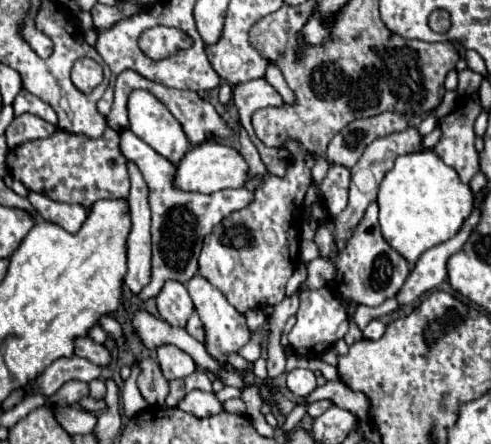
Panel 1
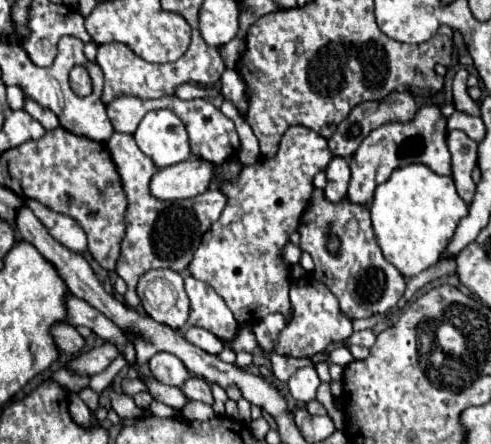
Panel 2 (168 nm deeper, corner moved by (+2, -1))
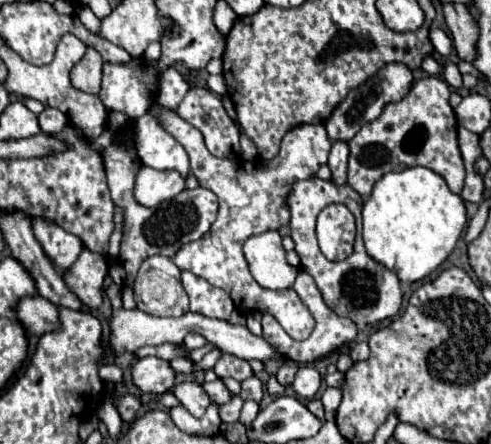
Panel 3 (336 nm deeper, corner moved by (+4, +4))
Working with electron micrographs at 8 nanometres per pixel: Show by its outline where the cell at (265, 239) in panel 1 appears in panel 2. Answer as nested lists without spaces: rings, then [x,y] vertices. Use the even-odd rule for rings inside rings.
[[[291,126],[283,134],[279,152],[273,158],[261,158],[251,166],[243,166],[235,180],[221,184],[221,192],[227,198],[227,206],[221,218],[203,236],[187,270],[193,278],[209,284],[225,300],[239,324],[255,324],[257,320],[273,312],[283,314],[285,322],[291,320],[293,306],[289,302],[289,266],[279,260],[279,252],[283,250],[283,244],[289,242],[289,234],[299,226],[299,216],[305,212],[307,200],[315,190],[315,174],[325,170],[331,158],[333,154],[321,134],[305,126]]]

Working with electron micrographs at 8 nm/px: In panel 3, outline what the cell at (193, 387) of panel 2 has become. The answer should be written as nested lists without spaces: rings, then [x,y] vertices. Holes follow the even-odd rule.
[[[237,395],[237,399],[229,401],[227,405],[221,405],[221,407],[219,407],[219,417],[221,417],[221,421],[223,421],[223,423],[235,423],[235,421],[239,419],[241,405],[243,405],[243,401],[241,401],[239,395]]]

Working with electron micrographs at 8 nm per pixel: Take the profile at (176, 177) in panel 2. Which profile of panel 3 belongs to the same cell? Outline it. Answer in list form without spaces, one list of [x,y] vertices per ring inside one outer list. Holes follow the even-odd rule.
[[[141,167],[135,181],[135,199],[145,207],[155,207],[179,195],[185,189],[185,177],[177,171],[159,171],[151,167]]]

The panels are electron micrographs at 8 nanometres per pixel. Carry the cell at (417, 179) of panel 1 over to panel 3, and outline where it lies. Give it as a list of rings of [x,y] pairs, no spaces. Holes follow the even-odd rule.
[[[409,167],[383,175],[363,205],[363,241],[367,253],[397,273],[399,281],[419,281],[453,251],[467,225],[465,203],[449,191],[445,179],[427,167]]]

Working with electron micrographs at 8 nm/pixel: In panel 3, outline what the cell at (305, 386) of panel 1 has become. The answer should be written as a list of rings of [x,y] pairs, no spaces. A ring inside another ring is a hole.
[[[311,365],[301,367],[297,371],[297,375],[295,375],[293,389],[295,389],[295,393],[299,397],[313,399],[319,393],[319,389],[321,389],[321,375],[319,375],[319,371],[315,367],[311,367]]]

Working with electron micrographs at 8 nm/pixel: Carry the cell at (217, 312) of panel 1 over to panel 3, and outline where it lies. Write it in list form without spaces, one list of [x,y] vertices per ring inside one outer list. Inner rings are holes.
[[[183,271],[181,281],[183,281],[183,287],[185,287],[187,295],[189,295],[191,311],[201,313],[205,317],[229,319],[235,305],[233,305],[231,297],[223,289],[213,287],[211,283],[207,283],[205,279],[197,277],[191,271]]]

